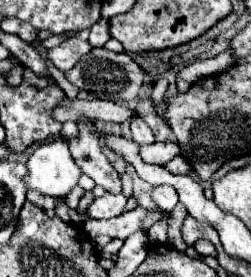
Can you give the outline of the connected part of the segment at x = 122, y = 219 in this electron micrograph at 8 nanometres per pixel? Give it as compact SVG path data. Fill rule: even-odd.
M135 208L131 212L125 212L121 216L115 216L115 218L109 218L109 220L87 220L83 230L95 238L99 234L107 234L111 238L121 238L125 240L127 236L131 236L133 232L137 232L141 228L141 220L143 216L147 214L145 208Z

